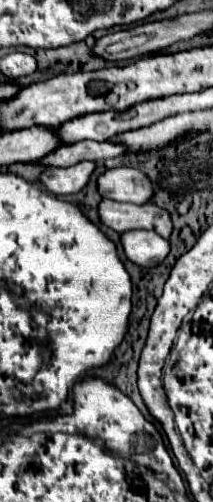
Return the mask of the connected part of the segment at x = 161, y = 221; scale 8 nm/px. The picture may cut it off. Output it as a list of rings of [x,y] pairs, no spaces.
[[[102,200],[98,204],[98,216],[100,222],[116,232],[128,232],[128,230],[154,230],[162,238],[170,238],[172,222],[170,214],[164,208],[158,208],[156,204],[126,204],[126,202],[114,202],[114,200]]]

